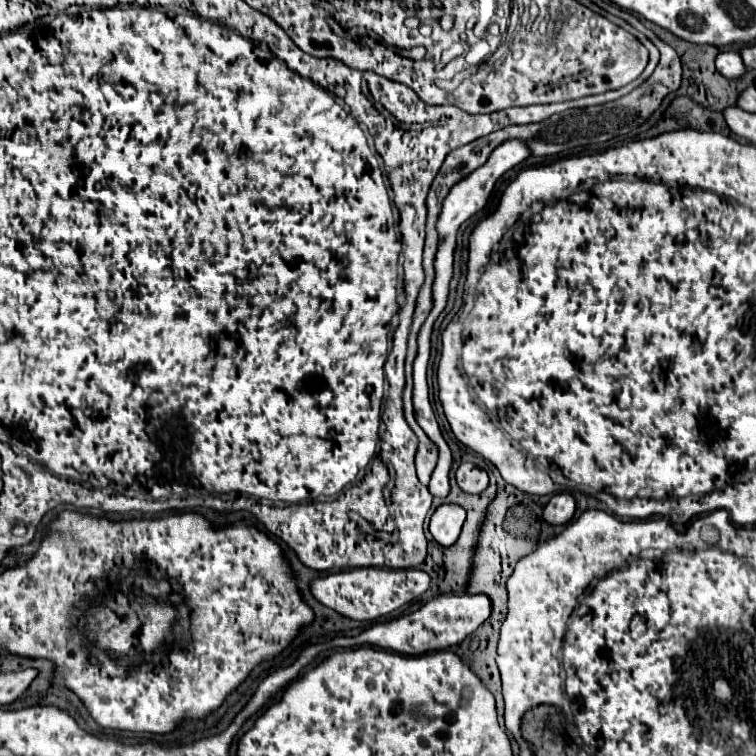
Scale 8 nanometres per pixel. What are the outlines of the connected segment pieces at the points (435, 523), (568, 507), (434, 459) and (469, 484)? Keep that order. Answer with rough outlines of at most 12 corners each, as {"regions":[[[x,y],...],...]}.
{"regions":[[[440,505],[430,517],[436,543],[450,547],[460,537],[466,511]],[[556,493],[544,509],[550,525],[564,525],[576,509],[570,493]],[[424,431],[420,439],[416,471],[420,483],[428,485],[438,463],[438,447]],[[462,463],[456,481],[466,493],[482,493],[488,473],[474,463]]]}

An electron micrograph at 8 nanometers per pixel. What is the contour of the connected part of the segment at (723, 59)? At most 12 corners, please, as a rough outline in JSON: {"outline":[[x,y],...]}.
{"outline":[[726,51],[716,57],[716,69],[726,79],[742,79],[746,67],[740,53]]}

